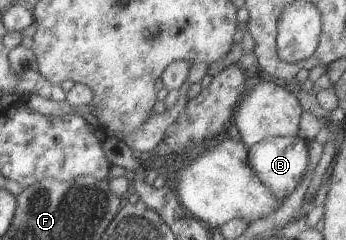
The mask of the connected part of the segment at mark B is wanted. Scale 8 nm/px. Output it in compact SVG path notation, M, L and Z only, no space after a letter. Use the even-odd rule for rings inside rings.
M297 135L292 137L270 137L258 143L252 144L248 148L249 166L258 175L258 180L267 186L276 197L282 200L302 179L308 163L308 144Z

